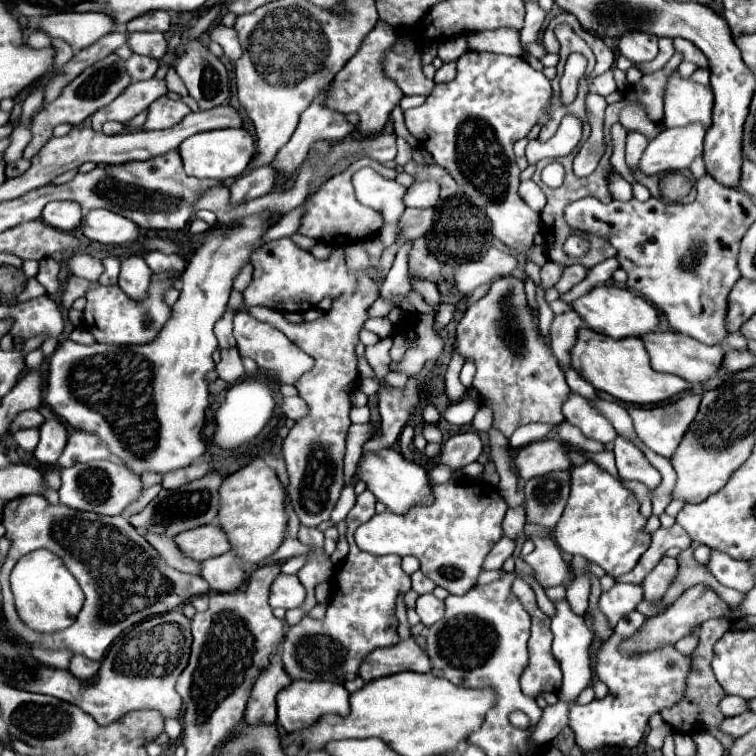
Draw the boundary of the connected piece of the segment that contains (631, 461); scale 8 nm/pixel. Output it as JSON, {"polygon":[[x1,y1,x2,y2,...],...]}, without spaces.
{"polygon":[[618,436,614,442,614,454,616,454,616,468,622,480,642,482,648,490,656,490,660,486,662,482,660,472,654,466,650,466,650,462,632,442]]}

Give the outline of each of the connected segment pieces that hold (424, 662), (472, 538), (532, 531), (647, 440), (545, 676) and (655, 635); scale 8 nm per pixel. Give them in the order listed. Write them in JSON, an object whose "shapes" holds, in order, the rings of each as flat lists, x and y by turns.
{"shapes":[[[413,636,406,642,398,642,390,648,378,648,374,654,368,654,360,666,360,676,364,682,372,682,404,670,430,672,430,658,418,648]],[[482,480,466,484,446,482,434,486,432,494,432,504,412,506,406,514,394,514,390,510,376,514,358,526,354,538,360,550,376,556,416,556,420,560,420,570,430,576,436,586,448,590,450,594,464,594,478,582,484,558,504,536,502,520,508,504,494,486]],[[526,522,524,534,534,542,534,552,524,556,524,562,534,570,536,582,544,588,548,586,570,586,574,576,568,570,568,562,562,558,560,548,554,544,552,536,544,530,544,526,534,526]],[[684,392,676,402,664,404,664,406,654,406,654,408,645,408,641,406,628,406,628,414,632,416,633,427,638,438,656,454,664,456,664,458,672,458,676,446,682,442,692,418,698,414,698,406,700,406,702,396,696,392]],[[516,578,512,582,512,592,514,596,518,596,518,600,522,602,522,606,526,608,526,612,532,616,532,634,530,634,530,640,528,640,528,652,530,652,530,662,520,678,520,686,522,686,522,692,530,698,536,698,540,696,542,692,558,692,560,690,560,684,562,684,562,672,560,672,560,664,554,660,552,656,552,639,553,634,550,629,551,618,548,618,538,606,536,606,536,598,534,598,534,590,520,578]],[[696,584,696,586,688,588,674,604,670,604,664,614,660,614,656,618,648,618,646,624,642,626,642,630,634,638,630,638,622,644,622,650,638,652,638,650,654,650,664,644,676,644,680,638,688,636,696,626,700,626,708,618,722,618,728,612,730,612,728,604,714,590,710,590,706,584]]]}

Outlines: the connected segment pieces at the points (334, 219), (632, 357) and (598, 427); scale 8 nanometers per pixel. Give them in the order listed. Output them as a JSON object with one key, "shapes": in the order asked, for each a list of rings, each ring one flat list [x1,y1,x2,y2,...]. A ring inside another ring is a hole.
{"shapes":[[[362,158,362,160,356,160,352,162,344,172,332,176,328,182,324,182,316,194,308,196,308,200,304,202,304,216,300,220,300,228,298,228,298,234,304,234,304,236,310,236,322,244,328,244,332,248,346,248,350,244,356,244,356,242,362,242,362,240,370,240,378,234,378,230,382,228,382,214,378,214,378,210,370,208,370,206,364,206,356,200,354,196,354,188,352,188,352,174,354,170,360,170,364,166,370,166,374,168,378,174,382,174,384,178,396,178,396,170,390,170,370,158]],[[580,328,576,336,576,344,570,348,572,356,572,368,584,376,586,382,590,382,598,392,606,392,614,396,616,400,630,402,630,404,654,404,672,398,674,394,680,394,688,388,692,388,690,382,674,376,674,374,662,374,650,368,648,354,644,350,644,344,638,336,632,338,610,338,606,334]],[[570,394,566,404,562,406,562,412,566,422,570,422,572,426,578,426,586,438,598,440,602,444,614,442,616,430,586,398,578,394]]]}

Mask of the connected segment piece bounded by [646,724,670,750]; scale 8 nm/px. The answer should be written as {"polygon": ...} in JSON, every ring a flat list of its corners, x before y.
{"polygon":[[664,724,664,726,658,728,658,730,650,730,648,736,646,736,646,744,648,744,650,748,654,748,654,750,660,750,666,732,670,732,670,726,668,726,668,724]]}

